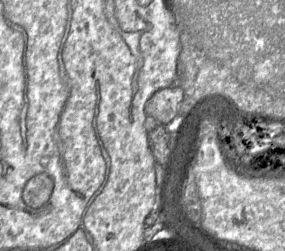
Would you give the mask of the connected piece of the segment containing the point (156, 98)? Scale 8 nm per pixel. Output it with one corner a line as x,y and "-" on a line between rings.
171,85
156,91
147,101
146,115
154,117
161,125
171,126
178,119
178,108
183,100
180,85

